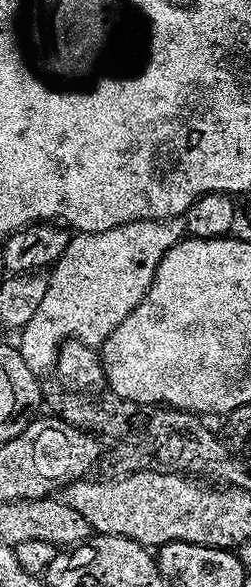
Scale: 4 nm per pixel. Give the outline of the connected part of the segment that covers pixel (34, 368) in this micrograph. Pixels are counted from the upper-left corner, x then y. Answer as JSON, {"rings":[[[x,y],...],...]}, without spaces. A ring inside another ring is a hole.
{"rings":[[[146,219],[97,235],[76,234],[65,257],[49,275],[45,301],[37,317],[21,332],[25,365],[34,375],[46,377],[59,366],[59,352],[68,341],[102,348],[118,327],[145,301],[161,261],[188,234],[183,219]]]}

